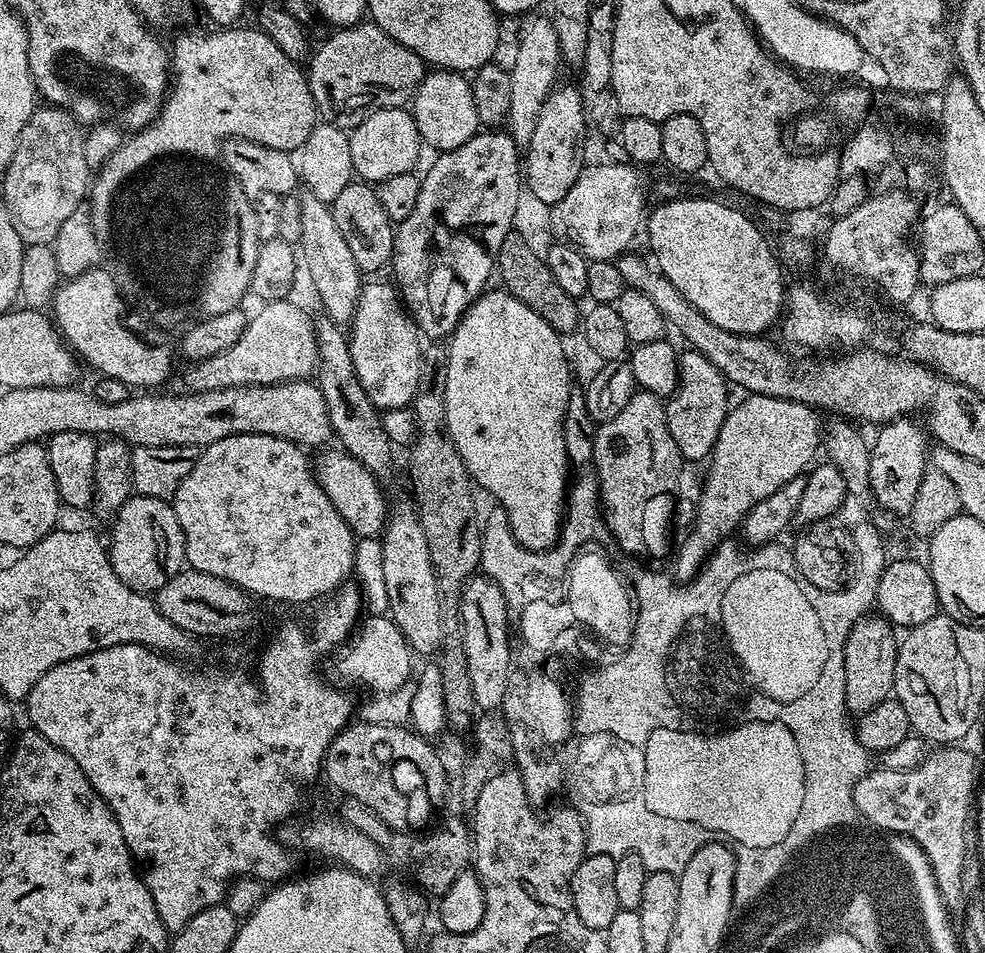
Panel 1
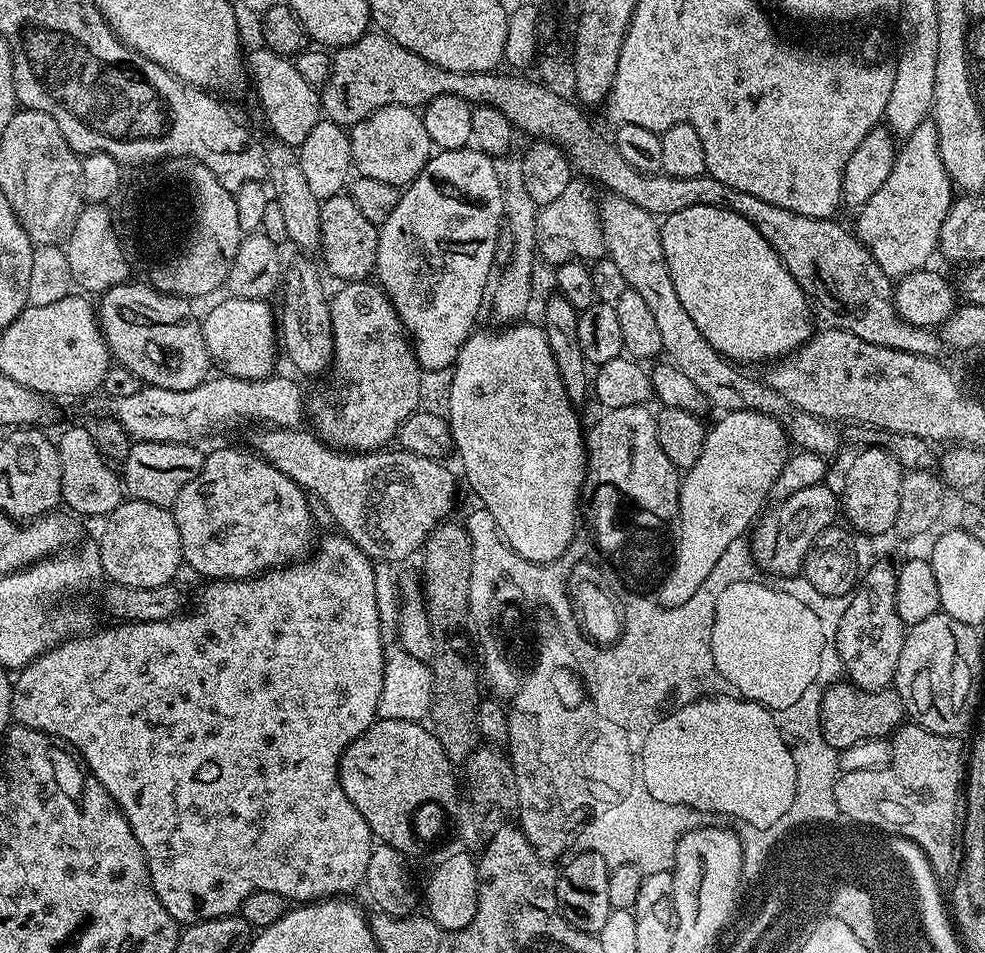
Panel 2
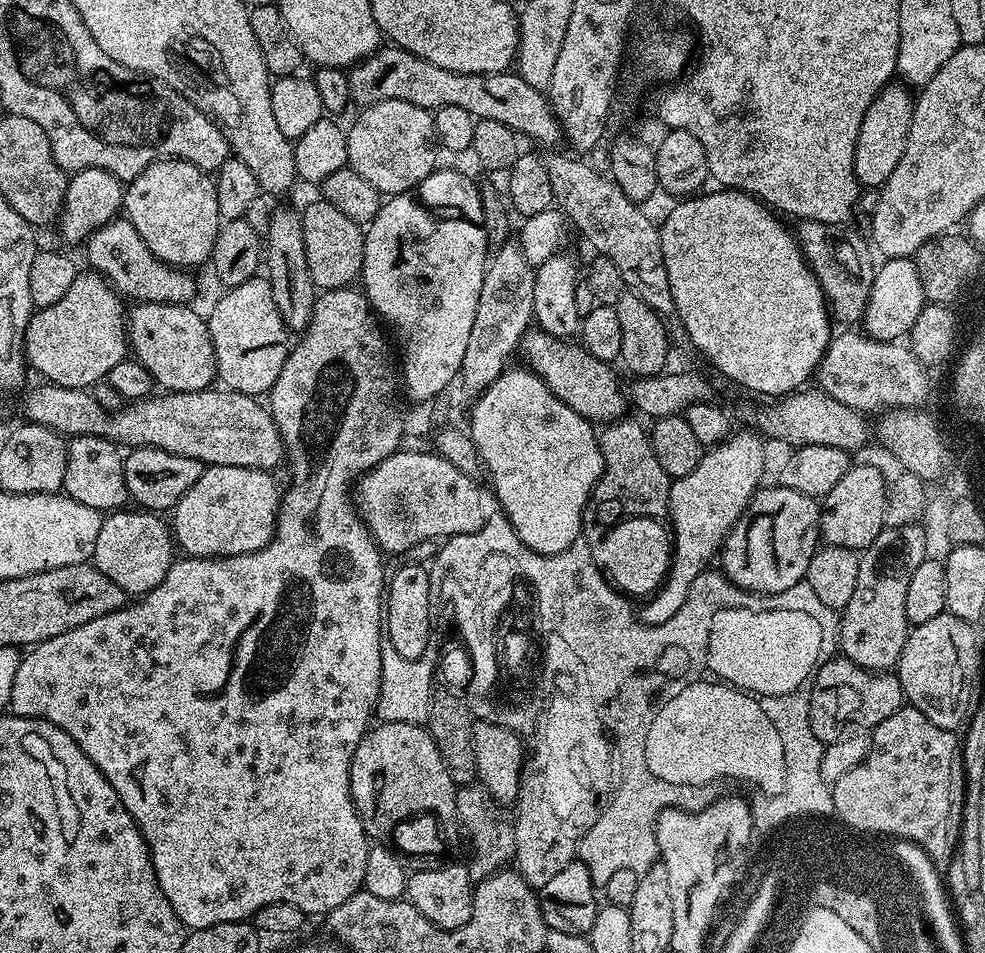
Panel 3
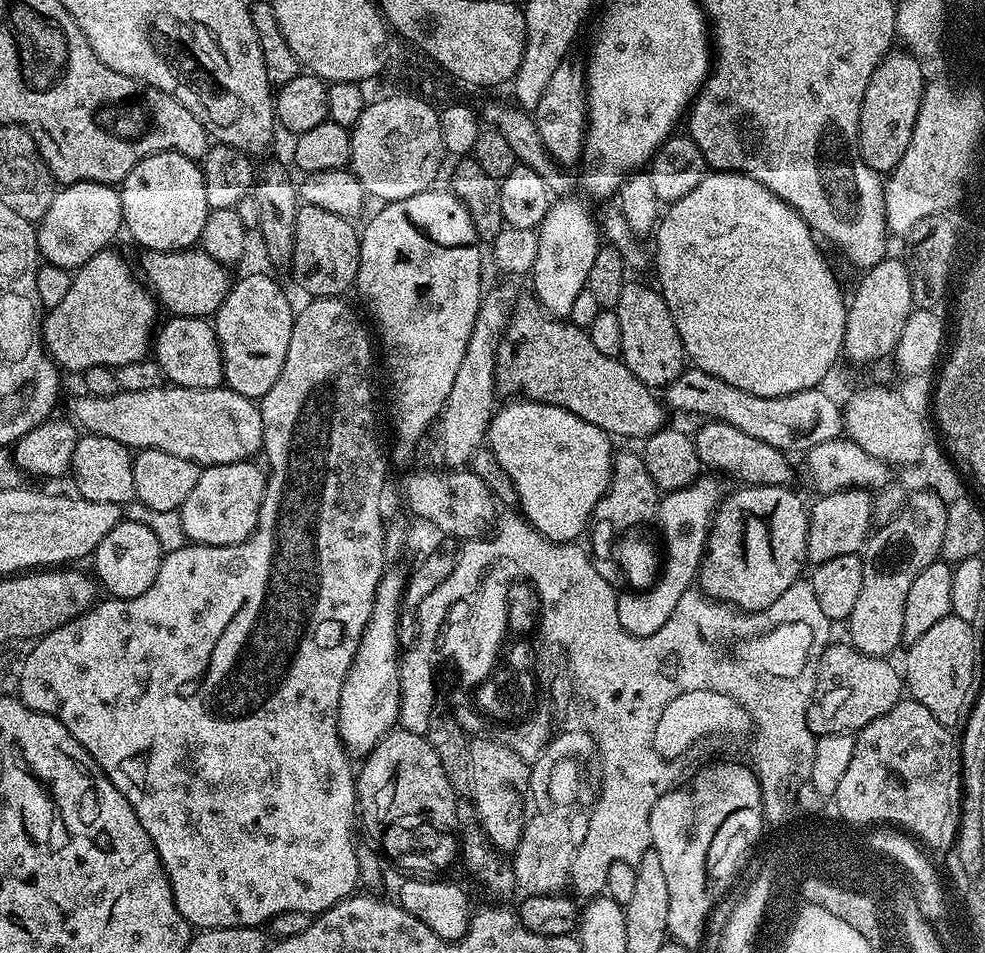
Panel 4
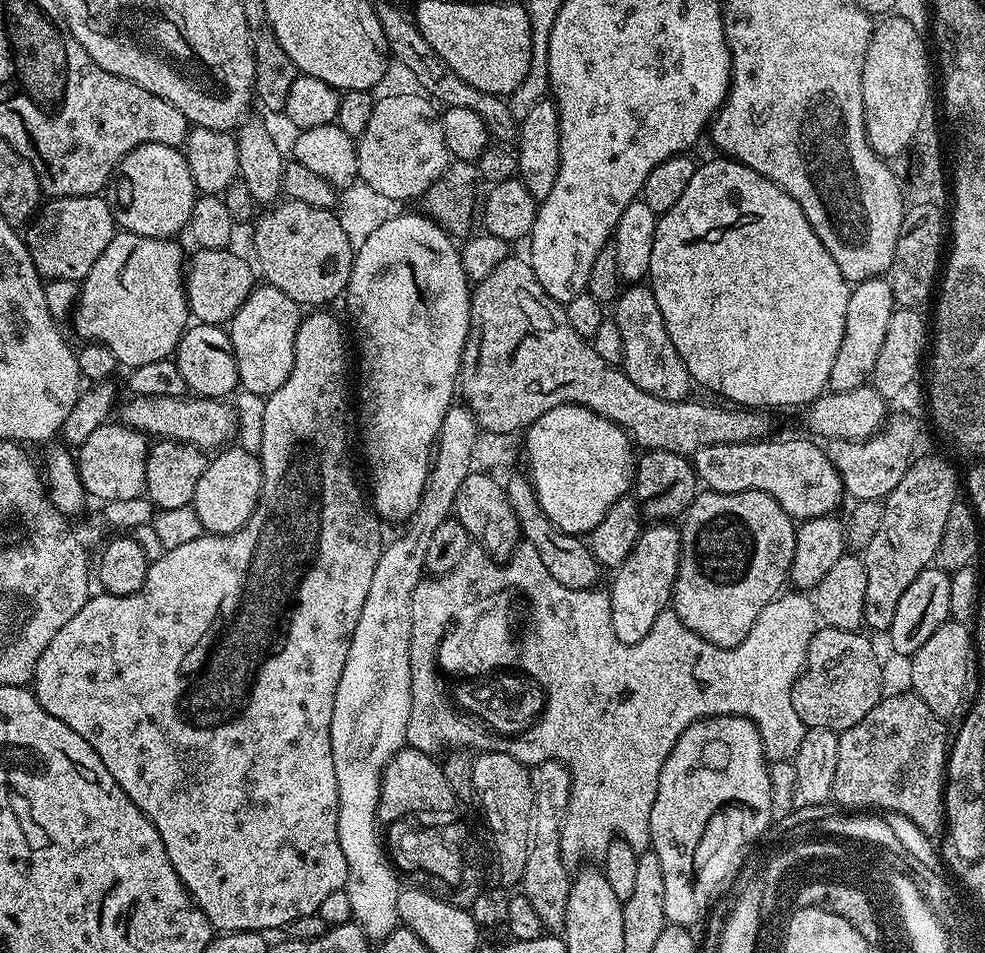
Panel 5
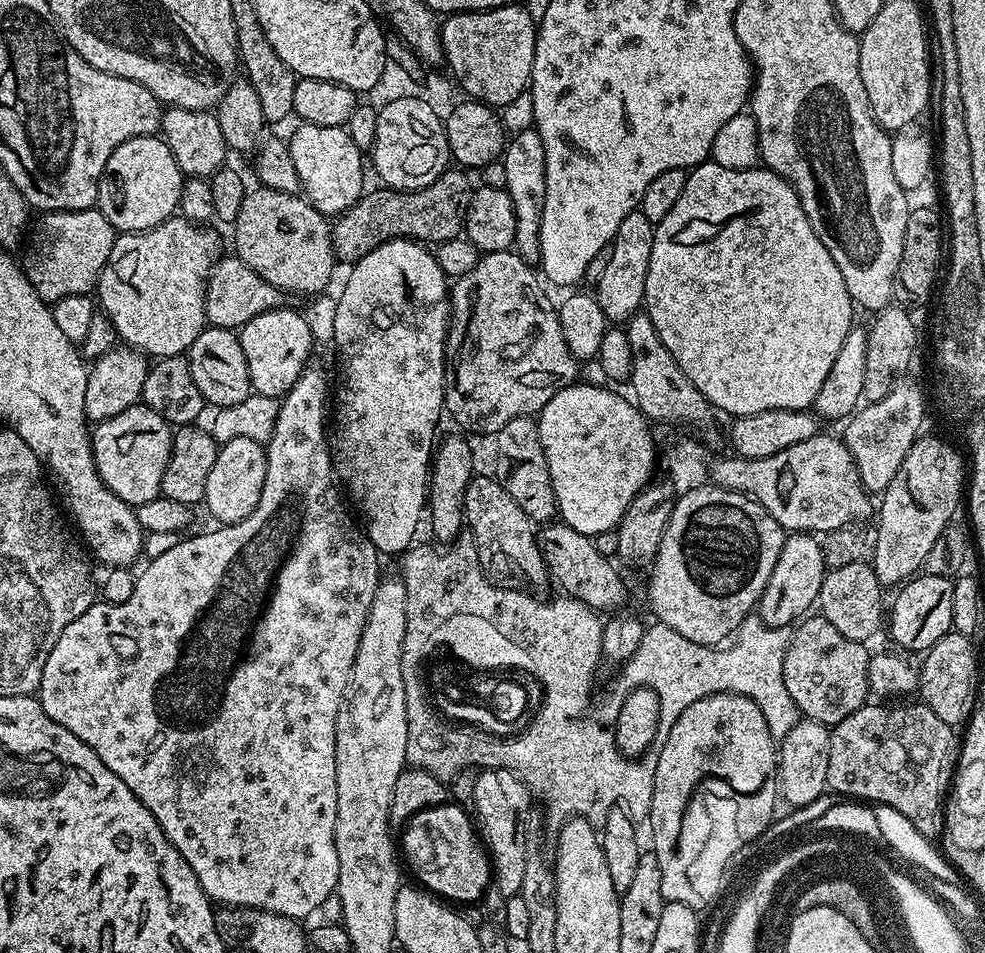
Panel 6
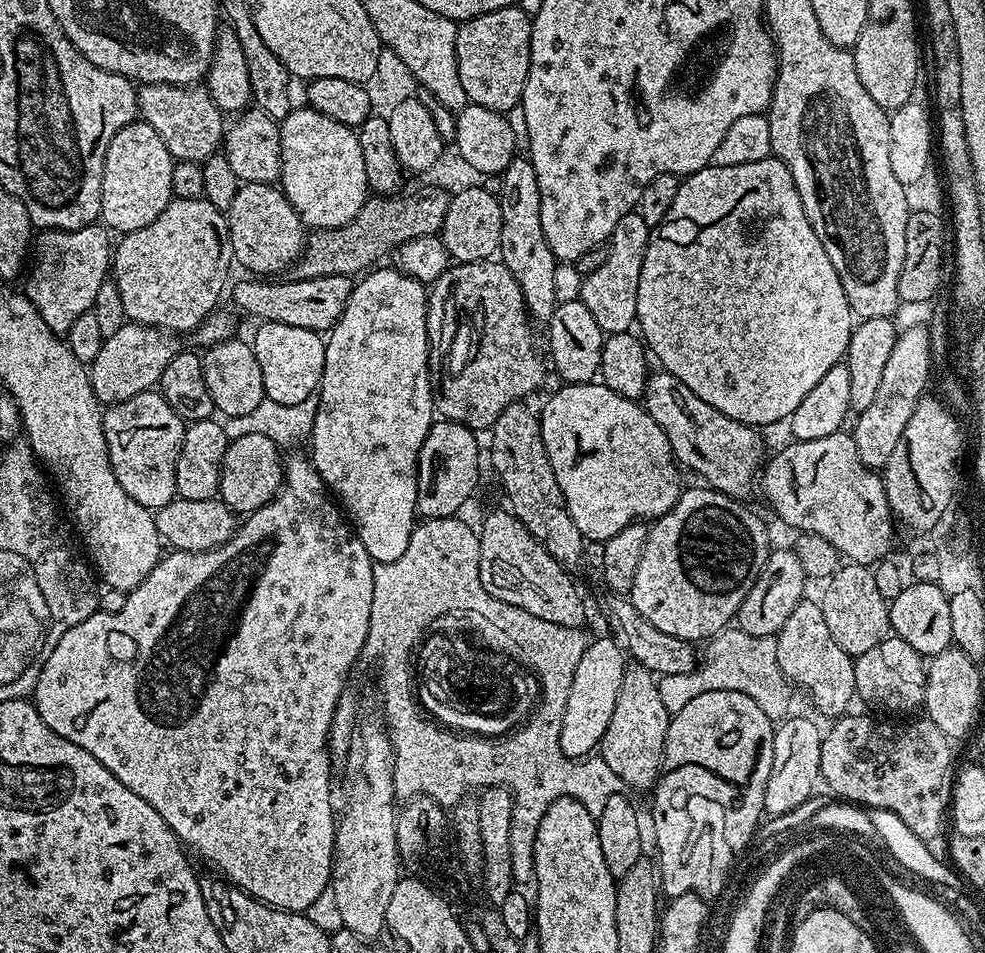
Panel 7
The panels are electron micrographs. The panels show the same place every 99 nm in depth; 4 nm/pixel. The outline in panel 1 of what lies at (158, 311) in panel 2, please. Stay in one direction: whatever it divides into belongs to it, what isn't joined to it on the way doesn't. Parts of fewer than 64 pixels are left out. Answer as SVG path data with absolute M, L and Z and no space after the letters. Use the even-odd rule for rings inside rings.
M97 266L61 283L50 305L50 316L64 343L83 363L85 360L100 372L96 374L118 378L118 382L126 382L132 390L159 389L156 387L166 383L172 372L172 352L160 344L147 344L138 333L131 332L120 313L125 308L124 300L114 285L108 284L108 276L100 276Z

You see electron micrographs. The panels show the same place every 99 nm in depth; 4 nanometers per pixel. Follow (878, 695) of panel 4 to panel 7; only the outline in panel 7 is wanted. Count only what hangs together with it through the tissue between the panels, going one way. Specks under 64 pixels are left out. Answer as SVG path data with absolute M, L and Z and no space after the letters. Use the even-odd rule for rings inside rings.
M805 598L790 618L786 618L786 626L775 635L778 650L778 666L788 679L789 685L801 688L812 699L812 704L824 716L839 718L849 711L856 696L854 682L854 658L834 642L826 627L826 618L822 618L822 610L815 599Z

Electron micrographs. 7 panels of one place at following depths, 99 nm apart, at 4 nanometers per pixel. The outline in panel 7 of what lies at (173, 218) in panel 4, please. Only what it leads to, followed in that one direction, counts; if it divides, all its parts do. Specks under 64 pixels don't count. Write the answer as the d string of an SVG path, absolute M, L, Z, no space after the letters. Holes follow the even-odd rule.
M133 122L122 126L110 146L106 146L102 174L102 206L100 220L113 233L123 234L150 226L174 198L172 195L172 165L174 161L166 142L158 138L154 126ZM116 231L116 232L115 232Z

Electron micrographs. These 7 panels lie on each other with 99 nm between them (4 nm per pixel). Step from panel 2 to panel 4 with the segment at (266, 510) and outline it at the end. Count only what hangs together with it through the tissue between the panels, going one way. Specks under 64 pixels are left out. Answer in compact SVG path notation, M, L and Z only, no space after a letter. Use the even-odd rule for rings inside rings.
M243 460L233 464L209 464L203 469L194 490L178 509L180 528L193 544L230 546L250 538L256 529L260 507L264 501L266 472L256 462Z

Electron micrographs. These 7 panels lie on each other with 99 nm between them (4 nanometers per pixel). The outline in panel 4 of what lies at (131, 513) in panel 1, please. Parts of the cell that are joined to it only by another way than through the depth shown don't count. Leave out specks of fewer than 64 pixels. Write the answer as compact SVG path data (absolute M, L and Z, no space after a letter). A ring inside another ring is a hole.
M121 519L118 526L114 526L114 530L110 530L110 534L106 534L106 538L102 538L96 543L94 553L94 561L96 560L95 579L98 581L99 587L104 588L109 597L118 600L129 600L130 598L138 598L138 594L146 594L146 590L150 590L150 586L154 586L154 578L158 578L158 570L160 563L164 561L166 548L160 545L160 536L148 524L143 524L140 520Z

